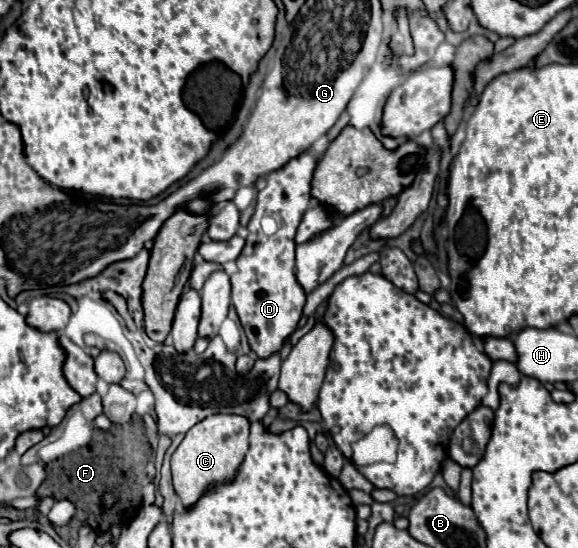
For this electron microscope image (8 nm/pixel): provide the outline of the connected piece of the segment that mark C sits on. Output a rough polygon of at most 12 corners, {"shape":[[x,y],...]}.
{"shape":[[239,414],[197,422],[171,456],[173,486],[193,506],[233,480],[249,450]]}

